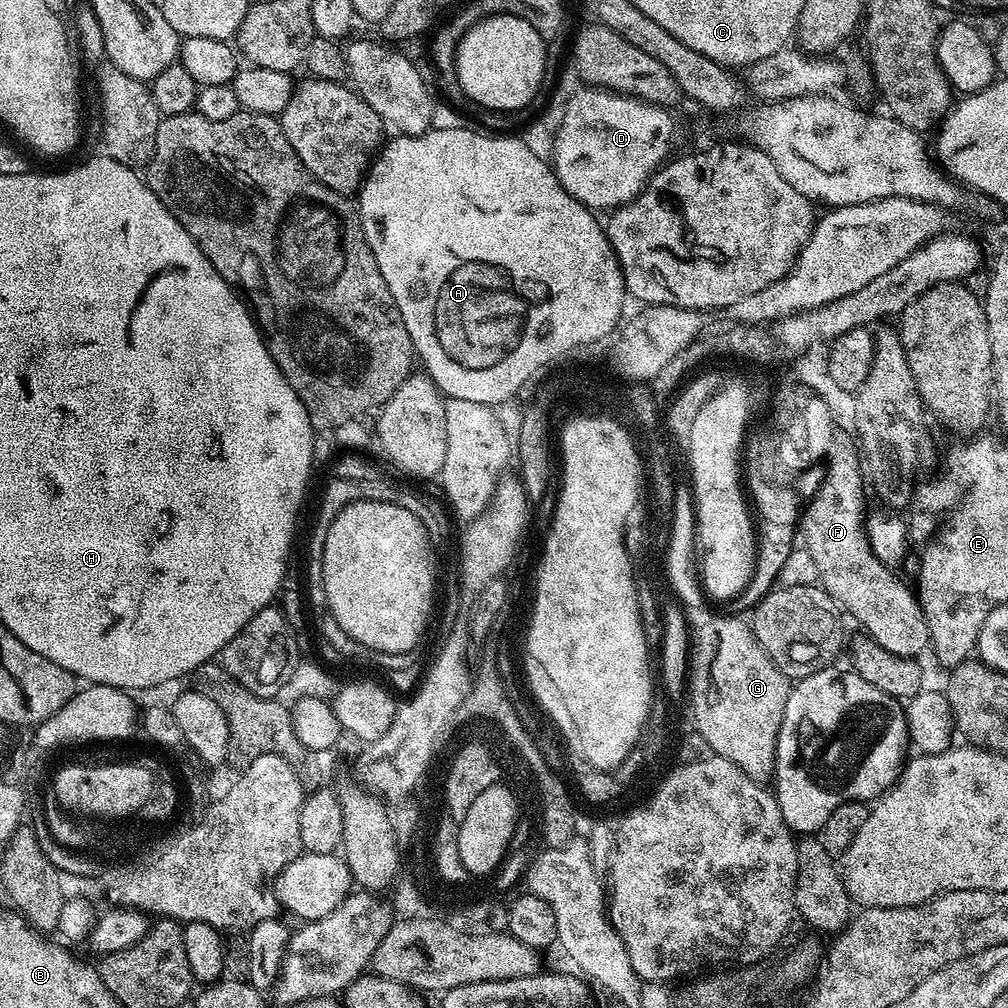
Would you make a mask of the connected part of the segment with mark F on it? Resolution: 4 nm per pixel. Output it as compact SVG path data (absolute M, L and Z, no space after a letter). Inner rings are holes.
M837 439L831 445L830 455L827 457L828 477L820 484L816 497L807 501L799 521L799 531L804 531L803 543L809 554L813 556L814 563L818 565L819 583L824 591L829 592L836 599L836 603L849 617L853 616L861 624L863 631L882 650L890 650L890 654L898 654L907 660L916 660L930 648L928 623L924 617L924 611L919 599L911 587L908 588L896 577L897 573L876 557L868 545L868 533L866 531L866 507L864 508L864 480L866 484L866 472L862 467L862 456L857 445L851 439Z

